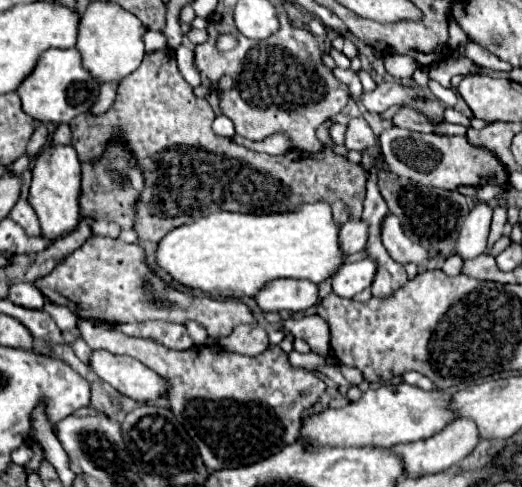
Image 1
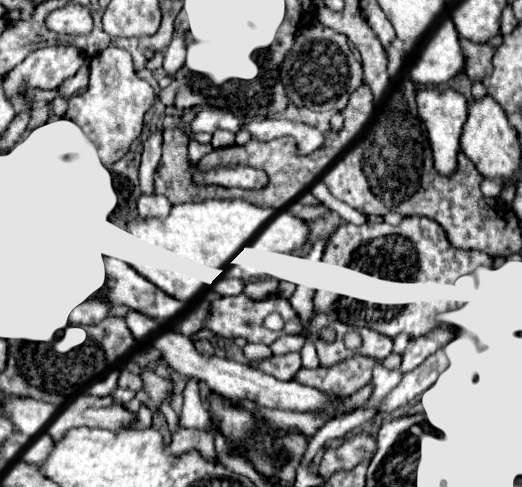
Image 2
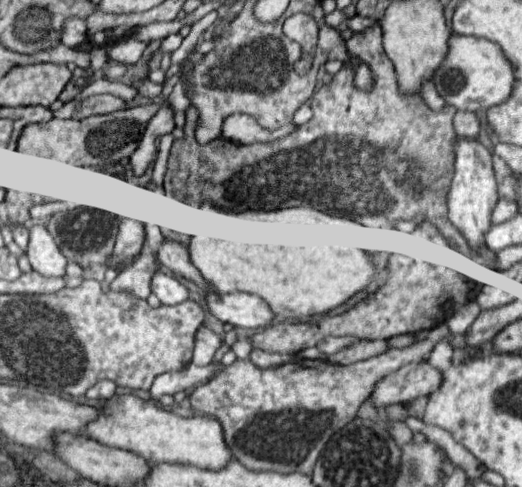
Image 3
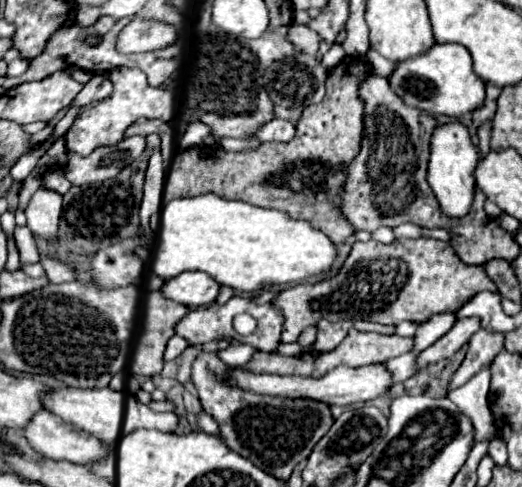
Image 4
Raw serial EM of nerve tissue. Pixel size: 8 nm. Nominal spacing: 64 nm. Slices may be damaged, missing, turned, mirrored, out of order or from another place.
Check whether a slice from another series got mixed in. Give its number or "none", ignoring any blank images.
none

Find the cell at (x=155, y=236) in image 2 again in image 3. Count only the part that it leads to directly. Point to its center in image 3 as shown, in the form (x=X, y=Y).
(x=299, y=272)

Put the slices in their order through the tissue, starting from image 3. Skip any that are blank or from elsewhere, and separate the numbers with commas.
3, 1, 4, 2

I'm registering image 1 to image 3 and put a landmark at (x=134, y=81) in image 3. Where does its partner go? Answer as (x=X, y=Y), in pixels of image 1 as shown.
(x=391, y=94)

